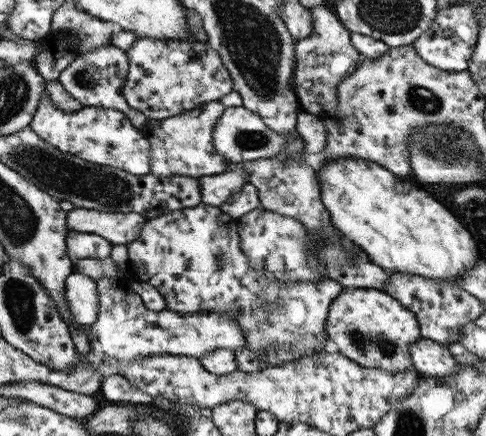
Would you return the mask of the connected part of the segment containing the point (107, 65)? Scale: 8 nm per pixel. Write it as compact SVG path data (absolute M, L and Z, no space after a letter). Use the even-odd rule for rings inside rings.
M112 43L86 51L84 55L78 55L74 62L62 70L58 81L65 90L84 107L97 106L119 110L131 119L131 122L139 128L143 128L149 121L143 112L132 108L124 99L123 88L126 85L126 77L129 73L129 62L126 51L116 47Z

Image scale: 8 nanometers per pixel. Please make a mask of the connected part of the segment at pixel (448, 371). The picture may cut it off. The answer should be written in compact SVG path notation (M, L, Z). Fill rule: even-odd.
M423 337L411 346L411 359L414 362L412 369L415 370L418 375L428 376L429 378L447 378L455 374L455 370L457 369L455 358L446 346Z

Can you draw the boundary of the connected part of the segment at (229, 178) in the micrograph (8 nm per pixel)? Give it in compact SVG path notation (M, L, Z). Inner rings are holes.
M242 166L227 173L197 178L203 188L203 203L219 207L245 185L247 178L248 174L244 178Z

